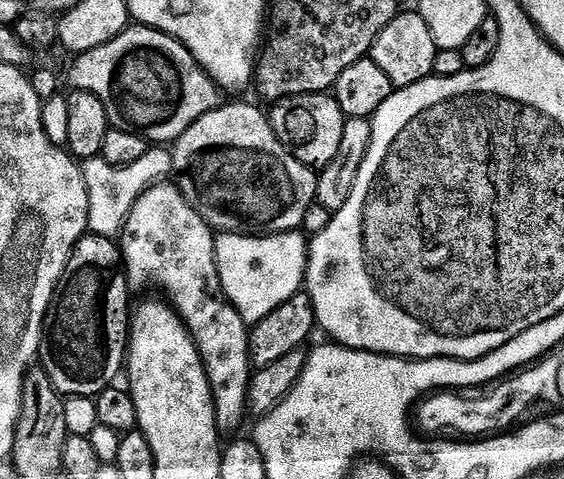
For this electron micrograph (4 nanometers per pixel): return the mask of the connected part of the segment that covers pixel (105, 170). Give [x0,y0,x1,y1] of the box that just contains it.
[83,145,173,237]

